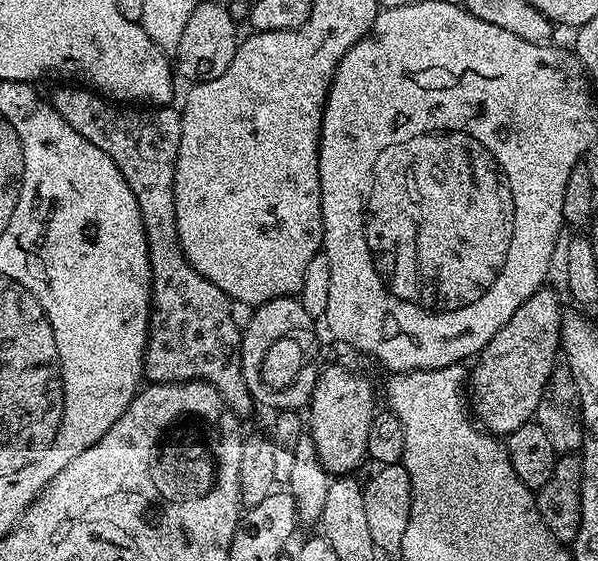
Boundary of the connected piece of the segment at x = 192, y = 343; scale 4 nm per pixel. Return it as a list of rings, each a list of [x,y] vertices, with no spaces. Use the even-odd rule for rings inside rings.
[[[64,83],[61,89],[50,97],[52,108],[78,131],[94,147],[106,151],[110,159],[122,171],[122,179],[134,191],[138,211],[142,215],[142,227],[146,231],[148,258],[152,272],[152,304],[148,315],[148,342],[144,348],[144,377],[152,383],[171,381],[209,381],[222,395],[232,412],[245,415],[254,409],[250,391],[240,366],[240,335],[242,329],[234,325],[231,318],[233,302],[221,289],[214,287],[210,279],[198,275],[186,259],[178,239],[178,219],[174,207],[174,171],[178,163],[178,147],[182,139],[181,110],[176,107],[129,107],[124,103],[113,103],[99,93],[75,83]]]

